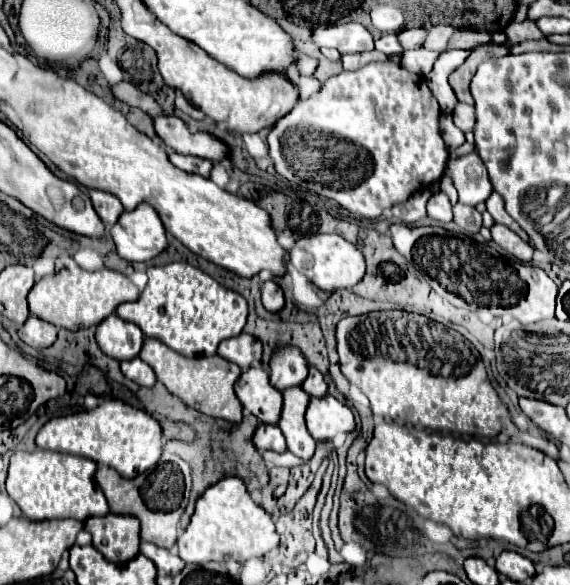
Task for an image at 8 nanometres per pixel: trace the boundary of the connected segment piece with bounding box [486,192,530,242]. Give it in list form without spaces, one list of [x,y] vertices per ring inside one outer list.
[[[492,192],[492,194],[490,194],[490,198],[486,200],[486,210],[492,214],[492,218],[494,218],[496,222],[500,222],[500,224],[504,224],[504,226],[510,226],[510,228],[520,236],[520,238],[524,238],[526,242],[530,242],[528,234],[520,228],[520,224],[518,224],[516,220],[510,220],[508,212],[504,210],[504,200],[502,200],[496,192]]]

